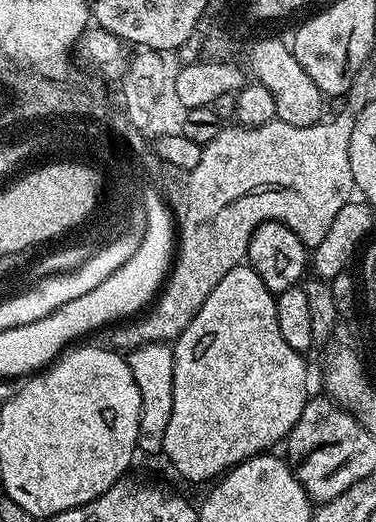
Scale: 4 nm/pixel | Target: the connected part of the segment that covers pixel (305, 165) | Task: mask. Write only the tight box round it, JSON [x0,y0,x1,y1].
[99,107,357,355]

